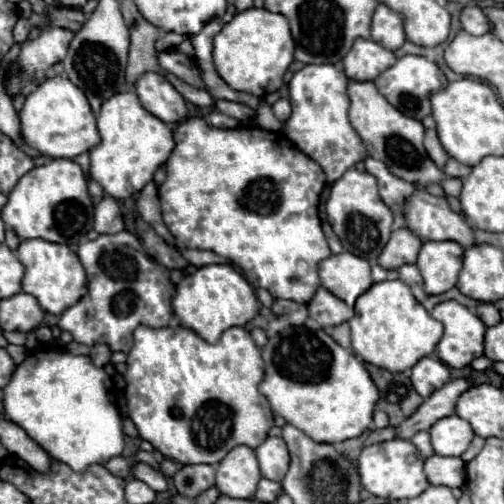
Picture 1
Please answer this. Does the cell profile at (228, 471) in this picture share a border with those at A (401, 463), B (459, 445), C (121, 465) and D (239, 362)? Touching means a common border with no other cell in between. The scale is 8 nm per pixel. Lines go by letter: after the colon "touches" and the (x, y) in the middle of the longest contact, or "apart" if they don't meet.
A: apart
B: apart
C: apart
D: touches (233, 448)

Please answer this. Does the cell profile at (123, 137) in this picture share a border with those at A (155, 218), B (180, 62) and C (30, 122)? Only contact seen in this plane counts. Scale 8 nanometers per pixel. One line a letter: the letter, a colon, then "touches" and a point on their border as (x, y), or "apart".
A: touches (143, 187)
B: apart
C: touches (98, 134)

